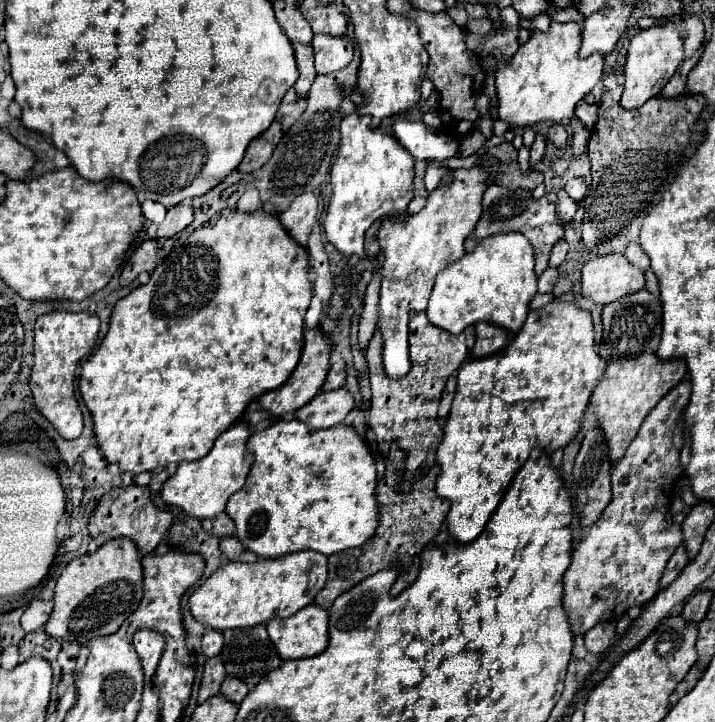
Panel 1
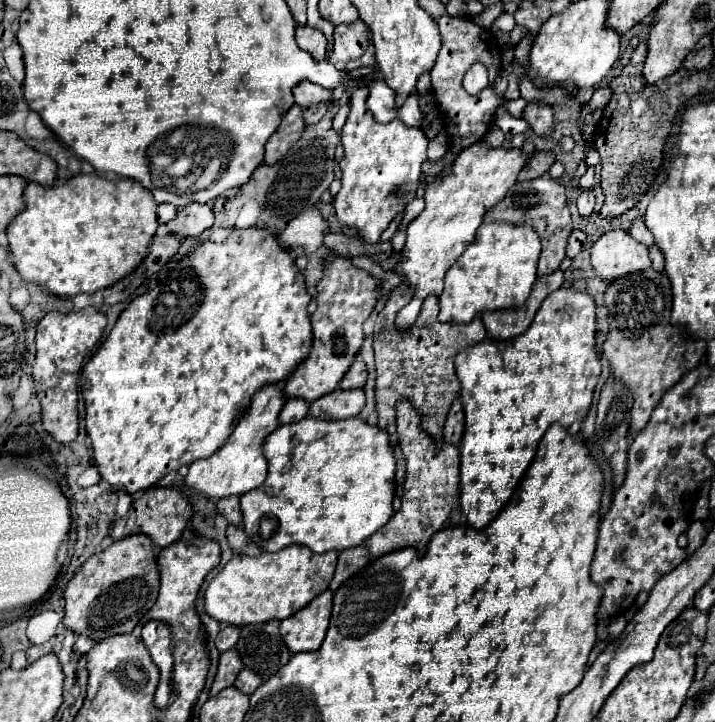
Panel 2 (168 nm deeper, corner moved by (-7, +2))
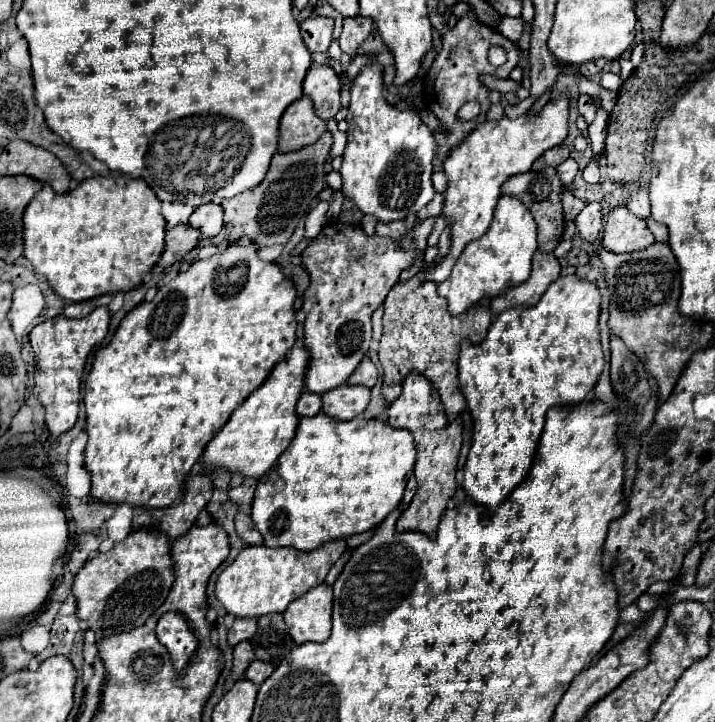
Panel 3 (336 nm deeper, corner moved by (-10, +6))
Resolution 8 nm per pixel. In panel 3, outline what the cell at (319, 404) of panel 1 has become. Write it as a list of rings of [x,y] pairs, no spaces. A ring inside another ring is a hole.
[[[340,385],[322,395],[322,411],[334,419],[346,421],[364,413],[370,401],[370,389],[364,385]]]

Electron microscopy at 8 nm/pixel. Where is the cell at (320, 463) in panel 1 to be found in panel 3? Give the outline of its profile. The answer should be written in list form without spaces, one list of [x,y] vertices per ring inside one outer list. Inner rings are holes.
[[[326,413],[302,417],[288,449],[278,457],[276,479],[260,479],[252,501],[252,521],[264,537],[266,547],[294,547],[310,551],[332,539],[346,539],[382,523],[402,501],[406,479],[414,469],[416,445],[408,431],[394,429],[374,417],[338,421]]]

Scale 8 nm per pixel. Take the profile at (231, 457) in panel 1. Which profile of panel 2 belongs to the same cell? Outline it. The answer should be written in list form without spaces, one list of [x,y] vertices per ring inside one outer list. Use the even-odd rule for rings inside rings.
[[[281,383],[259,389],[251,397],[241,419],[237,421],[229,441],[225,441],[225,445],[219,447],[215,451],[215,455],[211,455],[207,459],[199,459],[189,465],[185,485],[193,491],[199,491],[201,495],[205,495],[209,499],[243,495],[243,493],[263,485],[263,481],[267,477],[267,459],[263,453],[263,441],[267,439],[269,433],[273,433],[279,427],[279,411],[283,409],[285,401],[287,399],[285,399]]]

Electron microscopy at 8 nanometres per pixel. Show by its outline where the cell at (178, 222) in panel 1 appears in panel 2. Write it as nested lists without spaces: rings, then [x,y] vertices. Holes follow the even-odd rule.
[[[191,203],[187,205],[173,221],[167,223],[169,233],[173,235],[181,235],[181,237],[197,237],[201,235],[205,229],[213,227],[213,211],[209,205],[199,205],[199,203]]]

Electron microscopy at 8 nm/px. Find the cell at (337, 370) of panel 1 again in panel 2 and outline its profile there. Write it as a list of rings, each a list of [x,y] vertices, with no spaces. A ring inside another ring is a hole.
[[[357,359],[351,369],[347,371],[347,375],[343,377],[343,381],[339,383],[341,389],[355,389],[355,387],[363,387],[367,381],[367,367],[361,359]]]

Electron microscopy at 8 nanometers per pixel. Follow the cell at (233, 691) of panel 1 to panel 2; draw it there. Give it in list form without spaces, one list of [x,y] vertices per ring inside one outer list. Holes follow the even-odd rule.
[[[243,669],[235,681],[235,687],[247,695],[251,695],[261,685],[261,677],[257,673],[251,673],[251,669]]]

